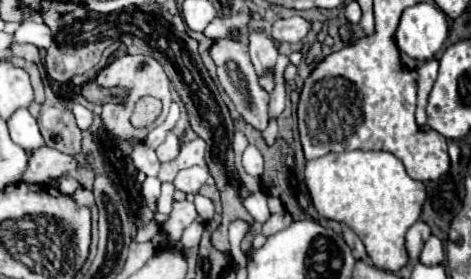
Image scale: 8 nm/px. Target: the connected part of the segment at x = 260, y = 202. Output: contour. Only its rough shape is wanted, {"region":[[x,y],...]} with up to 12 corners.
{"region":[[262,191],[250,193],[242,205],[254,221],[266,223],[270,211]]}

